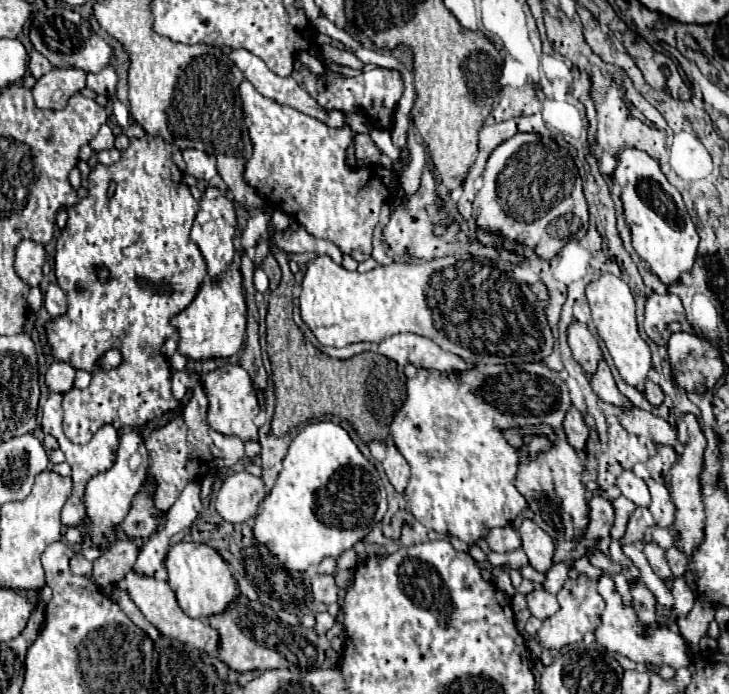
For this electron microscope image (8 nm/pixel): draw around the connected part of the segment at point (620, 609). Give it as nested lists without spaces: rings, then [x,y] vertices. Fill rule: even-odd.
[[[610,575],[600,577],[598,593],[606,601],[606,609],[602,613],[602,625],[596,629],[596,641],[600,645],[604,645],[608,651],[616,651],[616,653],[626,655],[626,657],[630,657],[632,661],[636,661],[640,665],[642,663],[652,663],[652,665],[668,663],[674,669],[690,665],[690,657],[686,653],[686,643],[680,637],[680,633],[674,633],[670,629],[656,629],[650,637],[642,637],[642,633],[640,633],[642,623],[636,619],[636,613],[634,613],[632,605],[630,607],[622,605],[622,599],[620,599],[620,595],[616,591],[616,585],[614,585]]]

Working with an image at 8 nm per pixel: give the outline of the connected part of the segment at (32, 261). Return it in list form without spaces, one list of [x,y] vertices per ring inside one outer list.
[[[22,241],[16,251],[14,269],[30,287],[42,281],[42,265],[46,263],[46,247],[36,241]]]

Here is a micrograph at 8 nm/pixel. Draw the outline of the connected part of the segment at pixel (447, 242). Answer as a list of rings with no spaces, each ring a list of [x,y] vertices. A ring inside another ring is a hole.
[[[430,169],[424,171],[422,175],[422,183],[420,183],[420,189],[406,197],[404,203],[400,203],[392,217],[390,217],[390,223],[384,227],[384,241],[390,245],[390,249],[404,257],[404,255],[410,255],[410,257],[416,257],[420,261],[432,261],[436,257],[446,257],[446,255],[454,255],[458,249],[464,249],[472,255],[482,255],[482,257],[490,257],[490,259],[498,259],[498,261],[508,261],[512,265],[516,263],[522,263],[524,257],[520,257],[518,253],[514,251],[508,251],[508,249],[496,249],[492,245],[482,245],[480,241],[458,241],[458,235],[460,233],[460,227],[458,223],[454,223],[448,215],[448,211],[444,209],[438,193],[436,193],[436,181],[434,181],[434,175]],[[434,225],[442,225],[446,231],[442,235],[436,235],[434,233]]]

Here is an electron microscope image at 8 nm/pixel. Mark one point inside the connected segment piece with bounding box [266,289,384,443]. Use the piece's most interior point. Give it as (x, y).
(308, 384)

